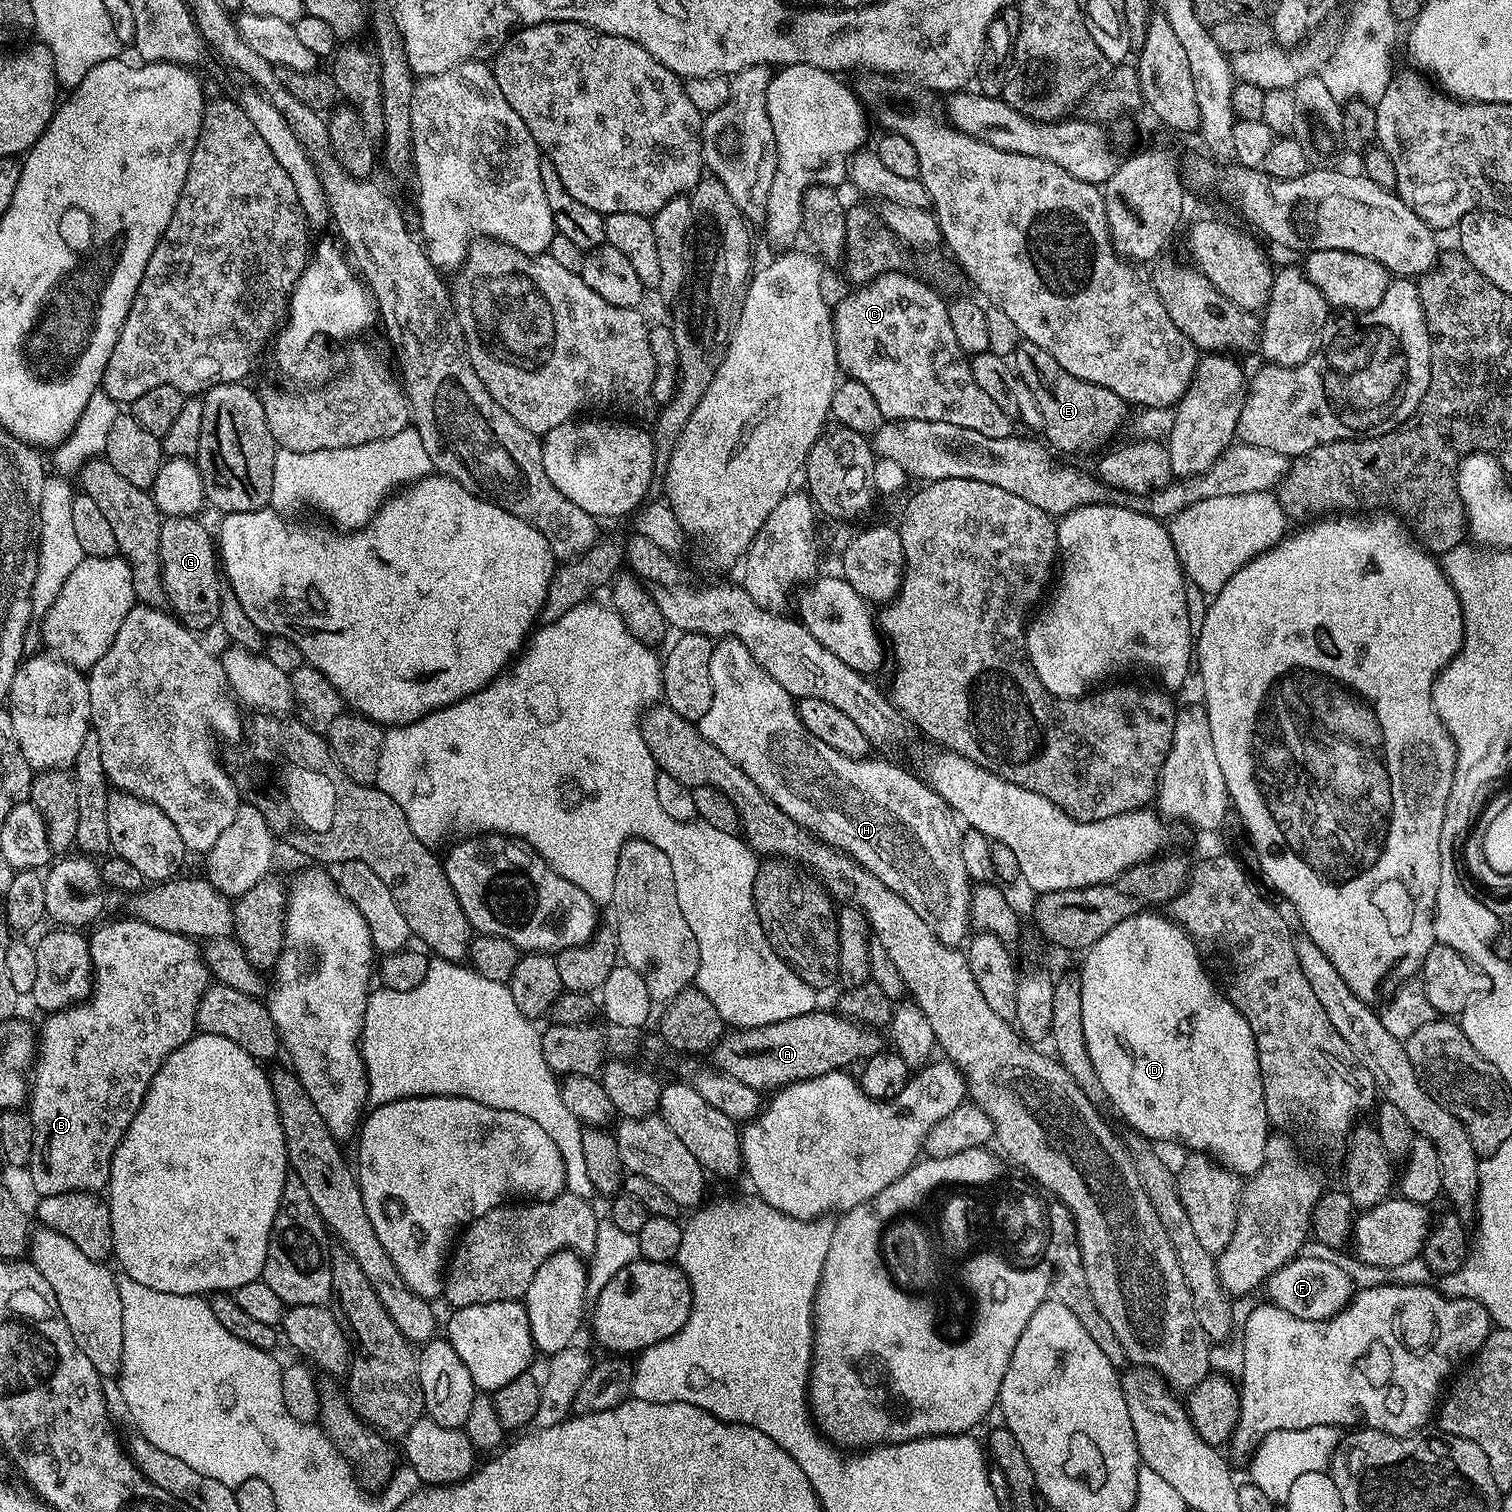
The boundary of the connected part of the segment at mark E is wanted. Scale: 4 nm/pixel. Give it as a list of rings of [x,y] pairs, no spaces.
[[[1021,339],[1014,353],[1014,368],[1023,384],[1033,391],[1042,412],[1043,435],[1048,435],[1047,443],[1053,449],[1080,448],[1087,440],[1108,440],[1123,426],[1128,412],[1130,416],[1129,405],[1118,398],[1114,390],[1074,378],[1074,374],[1062,370],[1062,366],[1058,366],[1042,346],[1034,346],[1034,342]]]

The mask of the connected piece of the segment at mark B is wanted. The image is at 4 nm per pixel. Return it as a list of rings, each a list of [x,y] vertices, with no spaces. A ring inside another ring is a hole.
[[[123,919],[116,920],[113,924],[101,923],[95,929],[97,932],[88,940],[94,977],[92,995],[73,1007],[63,1008],[60,1012],[45,1015],[43,1017],[44,1025],[38,1028],[38,1047],[30,1069],[30,1099],[26,1104],[26,1111],[31,1116],[34,1126],[34,1150],[32,1151],[32,1160],[26,1166],[26,1173],[28,1172],[29,1178],[32,1179],[32,1188],[36,1191],[37,1197],[66,1194],[67,1192],[99,1193],[101,1190],[107,1189],[114,1150],[122,1142],[130,1122],[134,1122],[134,1114],[138,1114],[154,1074],[158,1074],[162,1062],[166,1062],[168,1055],[178,1046],[186,1043],[197,1031],[198,1002],[203,998],[204,991],[210,987],[210,973],[207,964],[204,963],[201,945],[195,939],[182,934],[170,934],[170,930],[158,930],[158,926],[150,926],[141,920]]]

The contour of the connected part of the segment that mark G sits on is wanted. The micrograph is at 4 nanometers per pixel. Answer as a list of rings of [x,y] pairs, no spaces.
[[[170,516],[160,526],[160,569],[164,579],[164,590],[170,601],[171,611],[177,620],[188,628],[201,630],[215,625],[220,619],[220,593],[222,591],[222,568],[218,563],[218,548],[214,536],[204,529],[196,516]]]

